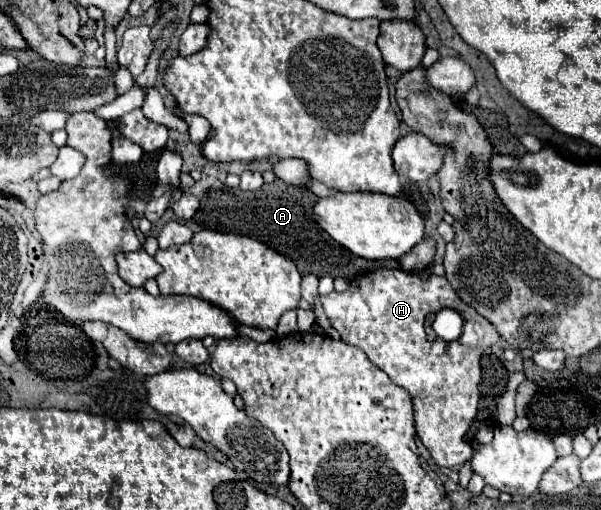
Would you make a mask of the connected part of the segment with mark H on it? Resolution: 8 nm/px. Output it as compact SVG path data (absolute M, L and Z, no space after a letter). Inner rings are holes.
M381 268L355 278L345 292L321 296L321 302L331 326L341 334L341 340L359 346L371 362L411 394L417 436L435 464L441 468L465 464L471 458L471 446L463 442L463 436L479 406L479 358L487 346L485 342L499 340L497 330L455 294L445 276L435 274L423 280L417 274ZM443 308L461 314L463 334L453 342L431 342L427 340L423 322L427 314Z

